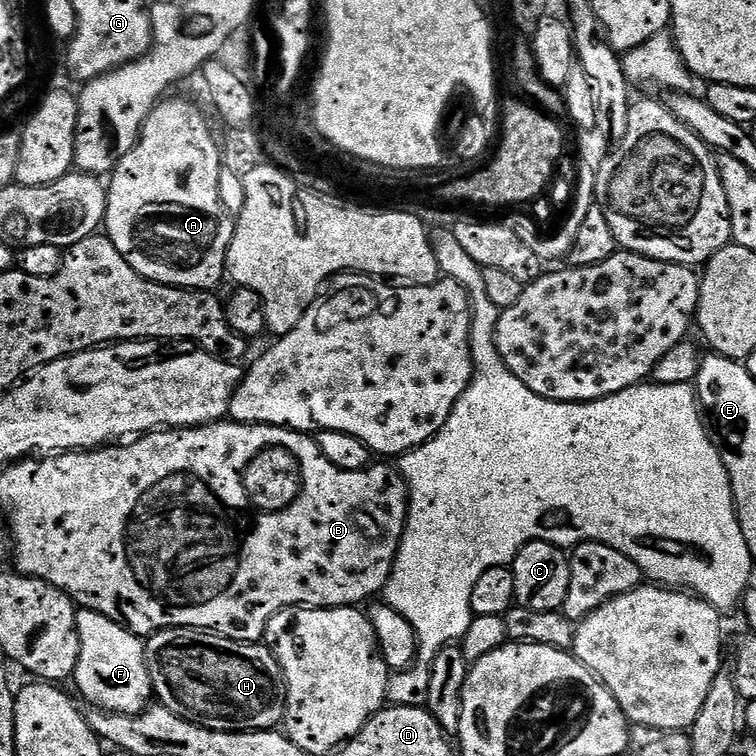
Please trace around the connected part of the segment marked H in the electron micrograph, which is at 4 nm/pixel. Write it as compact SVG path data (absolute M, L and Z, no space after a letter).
M163 628L147 637L144 657L155 699L191 724L223 732L263 732L275 729L284 719L284 675L276 655L263 643L225 640L195 628Z

